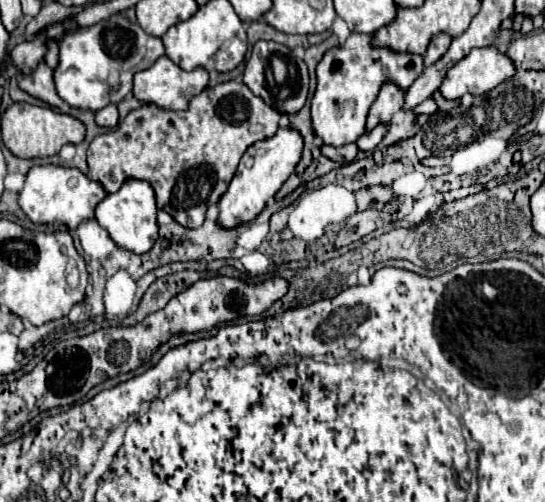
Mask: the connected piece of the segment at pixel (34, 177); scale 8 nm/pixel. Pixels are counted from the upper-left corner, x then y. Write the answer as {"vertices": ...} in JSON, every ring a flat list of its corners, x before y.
{"vertices":[[39,165,27,173,25,187,19,193,19,205,23,213,37,225,61,223,69,229,75,229,83,221,95,221,95,207,105,197,107,197,107,191,103,191,103,185,99,181,89,179,79,169]]}

